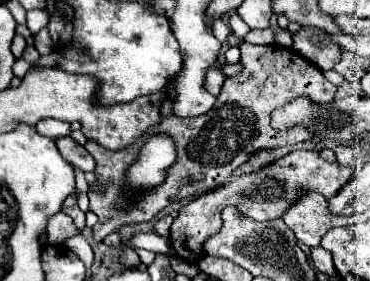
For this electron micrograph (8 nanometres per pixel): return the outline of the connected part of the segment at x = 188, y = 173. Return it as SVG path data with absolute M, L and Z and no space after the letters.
M240 42L240 52L242 52L240 62L244 64L242 74L228 78L224 82L222 94L218 94L218 100L208 114L196 118L168 116L162 120L158 128L164 130L156 134L166 134L174 140L178 158L168 168L164 182L156 188L148 188L138 196L134 196L128 208L116 208L116 202L118 196L122 196L124 192L128 168L132 166L132 162L138 160L142 140L118 152L106 150L92 140L86 142L86 150L96 160L96 170L94 170L96 180L98 184L106 184L104 192L90 190L88 194L90 210L98 216L98 224L94 226L96 240L102 240L112 232L118 232L126 224L148 222L160 210L164 210L168 204L176 200L188 198L200 190L216 188L230 176L232 170L236 170L242 162L246 162L254 150L288 146L312 138L312 132L308 132L308 128L288 128L288 132L276 132L270 126L270 116L276 108L280 108L280 104L288 104L288 100L294 100L296 96L308 96L310 100L316 100L316 104L330 104L336 94L336 86L322 76L320 68L316 68L312 62L308 62L294 50L286 50L274 44L258 46L250 42Z

